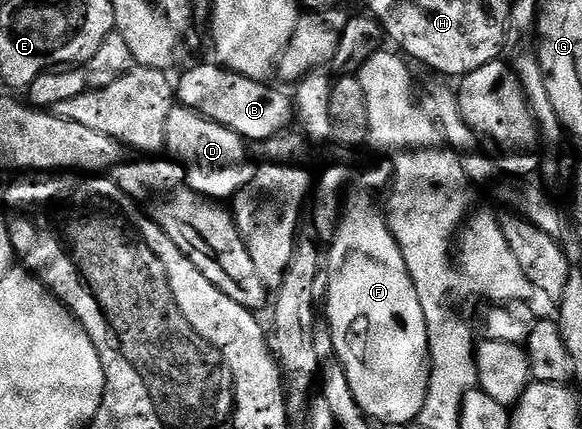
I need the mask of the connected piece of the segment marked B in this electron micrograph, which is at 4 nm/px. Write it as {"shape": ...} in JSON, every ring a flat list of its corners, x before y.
{"shape":[[209,62,188,68,176,79,176,99,181,106,232,129,232,133,239,135,243,141,254,142,255,145,291,130,295,122,294,100,287,92,285,95,269,87,269,82,249,79,235,71,227,71,217,62]]}

